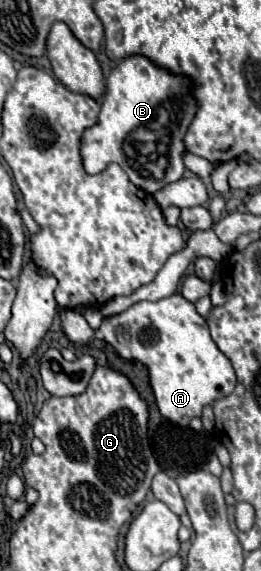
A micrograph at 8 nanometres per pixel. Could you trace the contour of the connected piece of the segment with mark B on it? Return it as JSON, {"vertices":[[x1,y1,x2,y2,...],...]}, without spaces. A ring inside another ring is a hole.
{"vertices":[[129,56,121,60,105,82,97,124,89,126,81,136,85,172,97,174,109,164,119,164,129,180,149,194,177,182,185,172,181,162,185,152,183,136,195,116,195,110,197,102,191,98,191,82,187,78,173,76,143,56]]}

